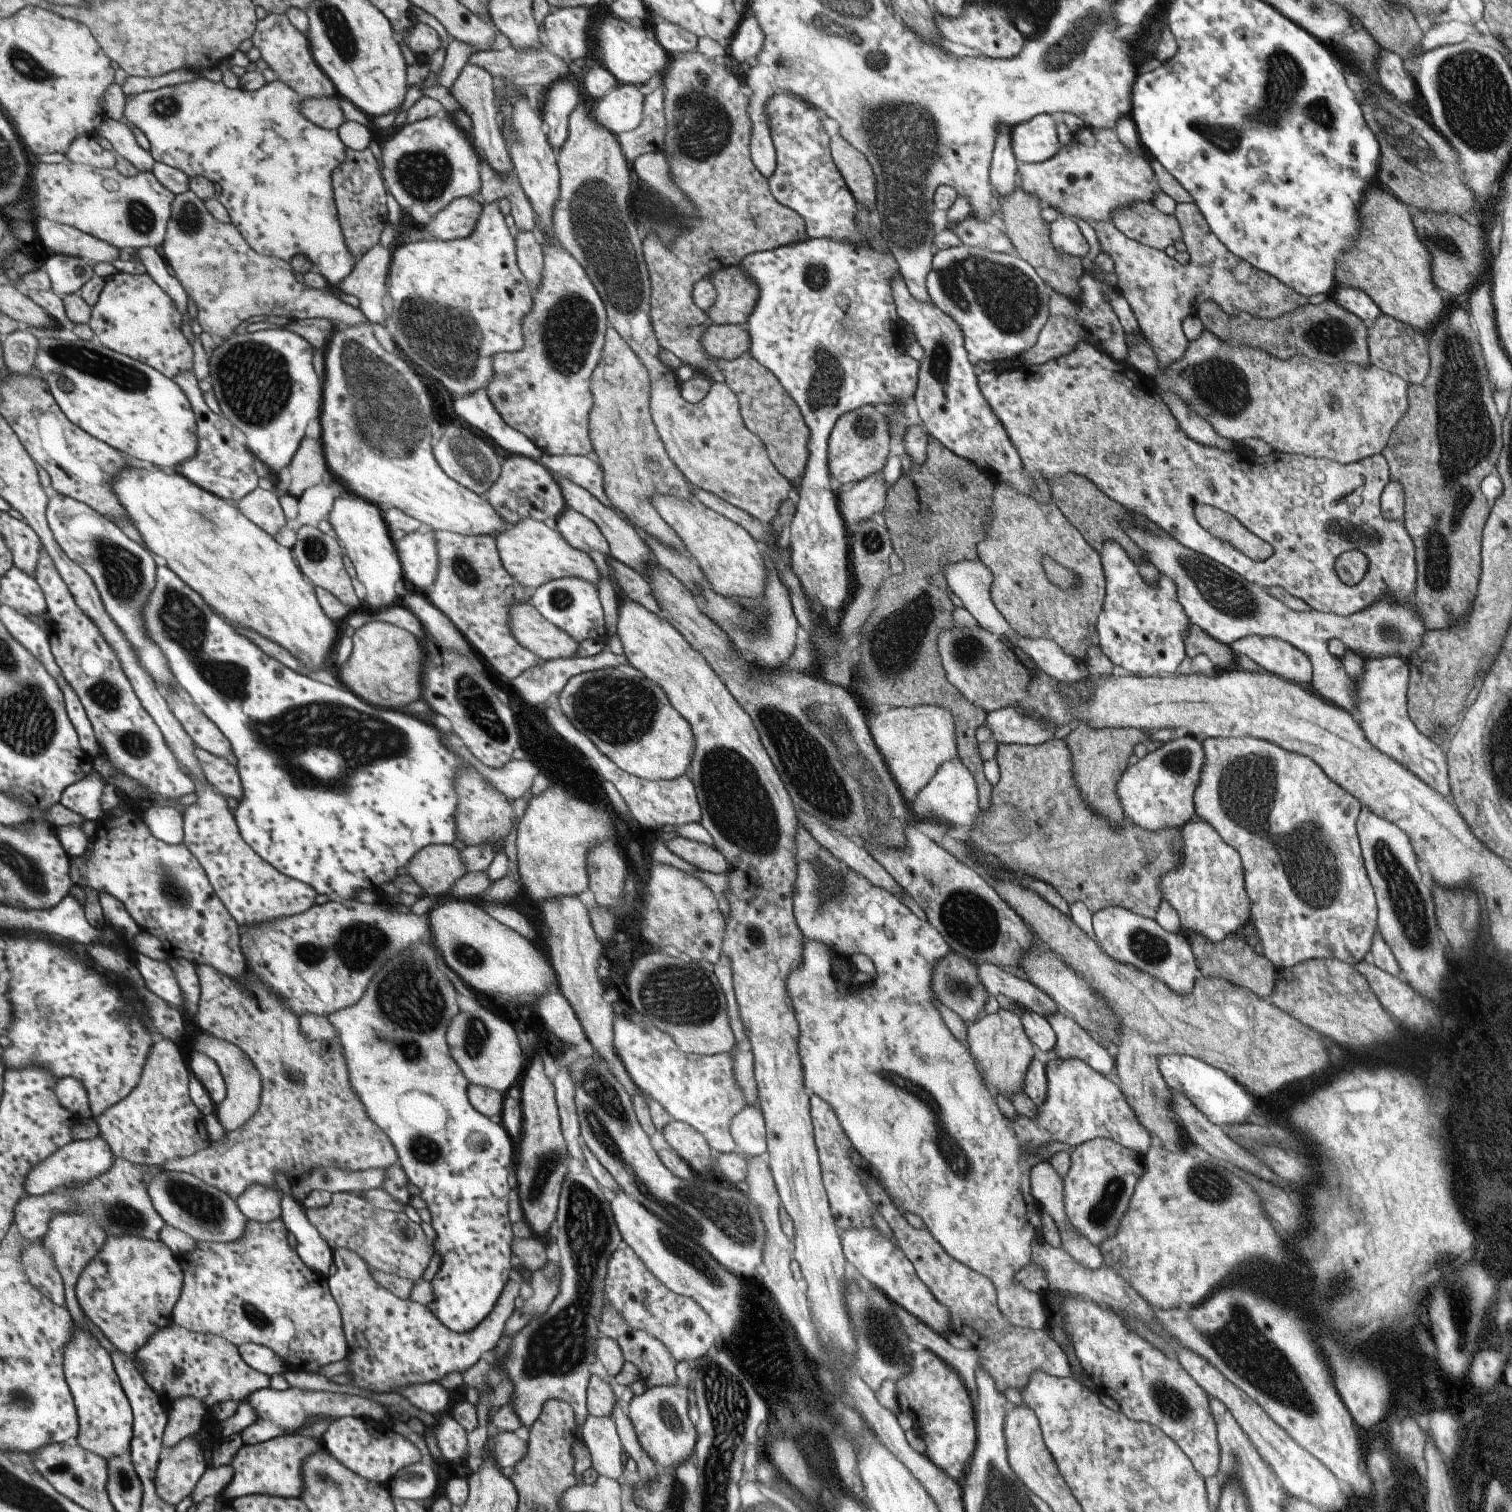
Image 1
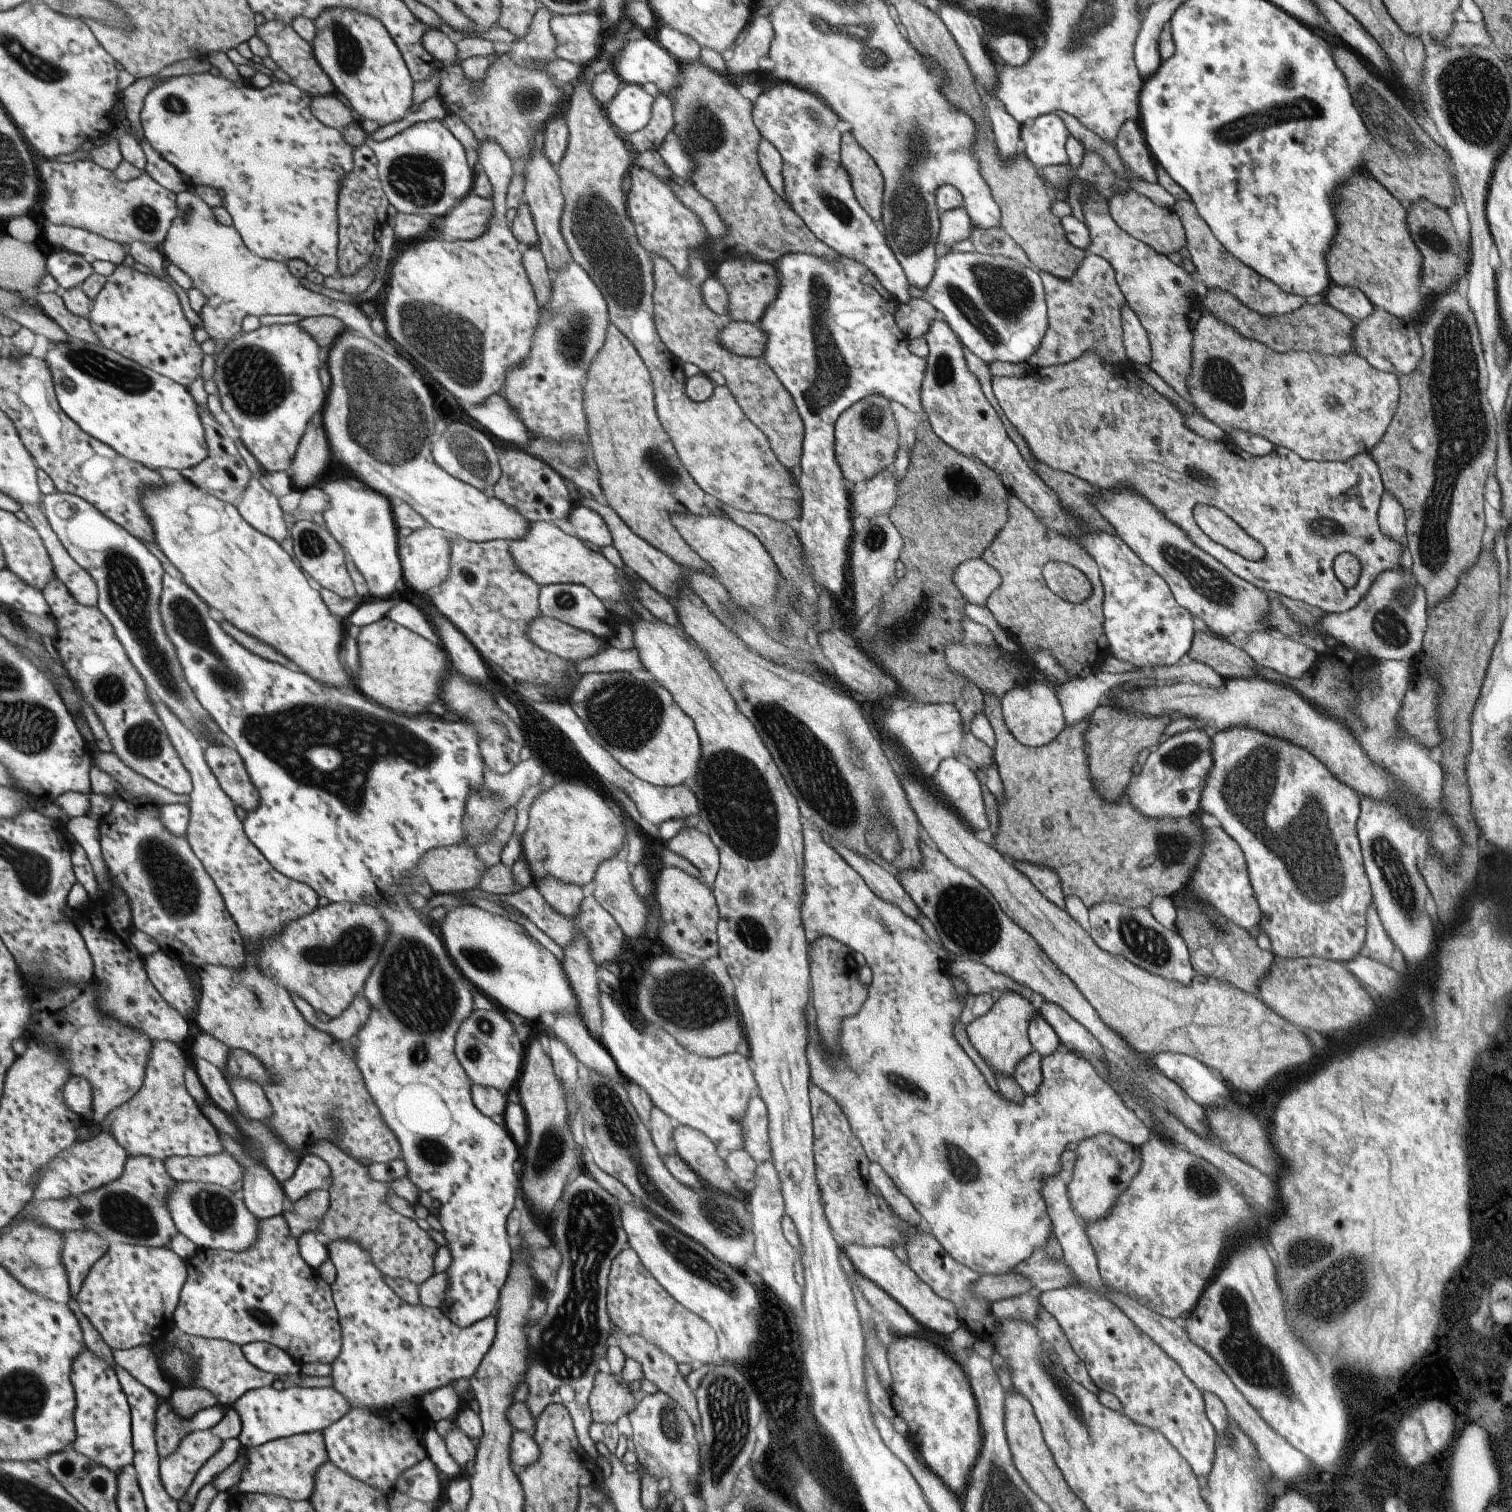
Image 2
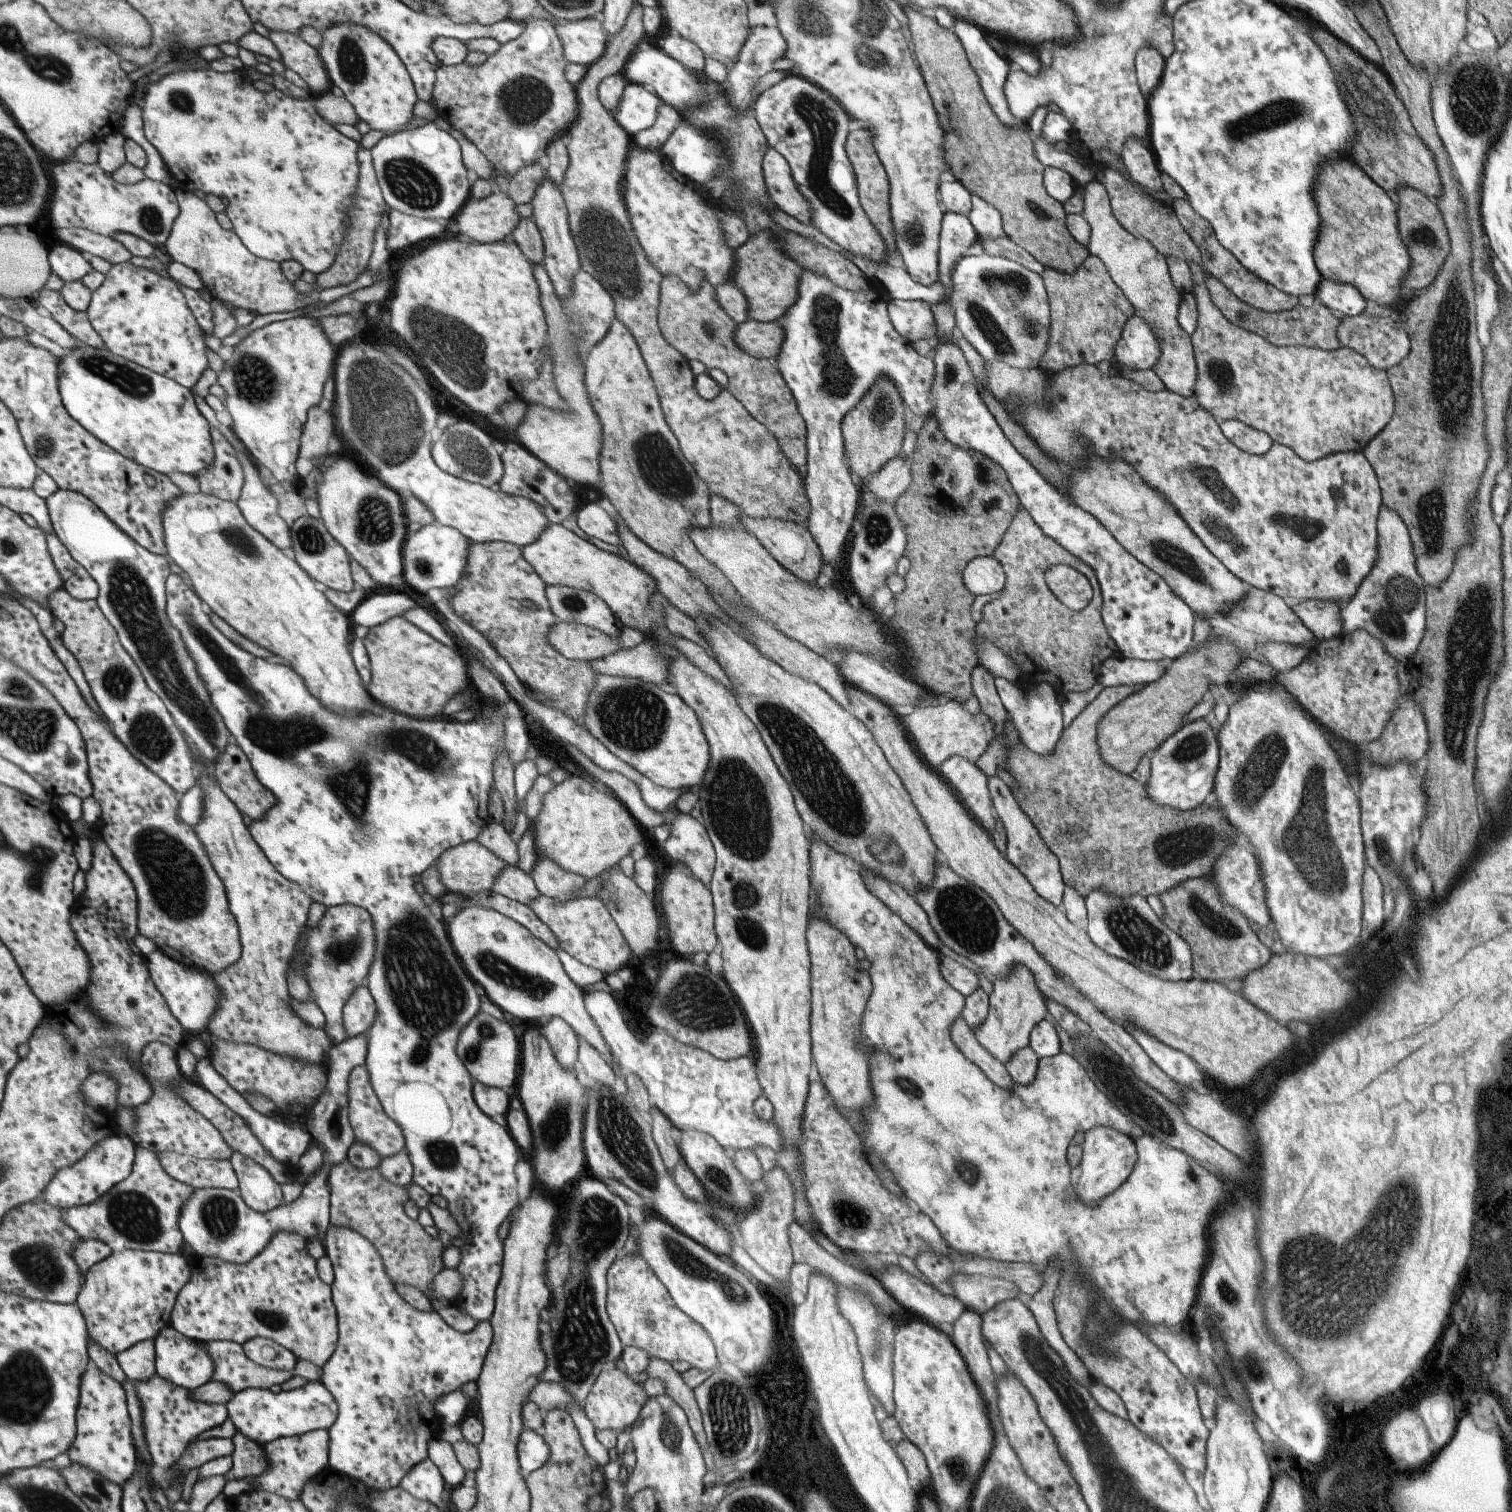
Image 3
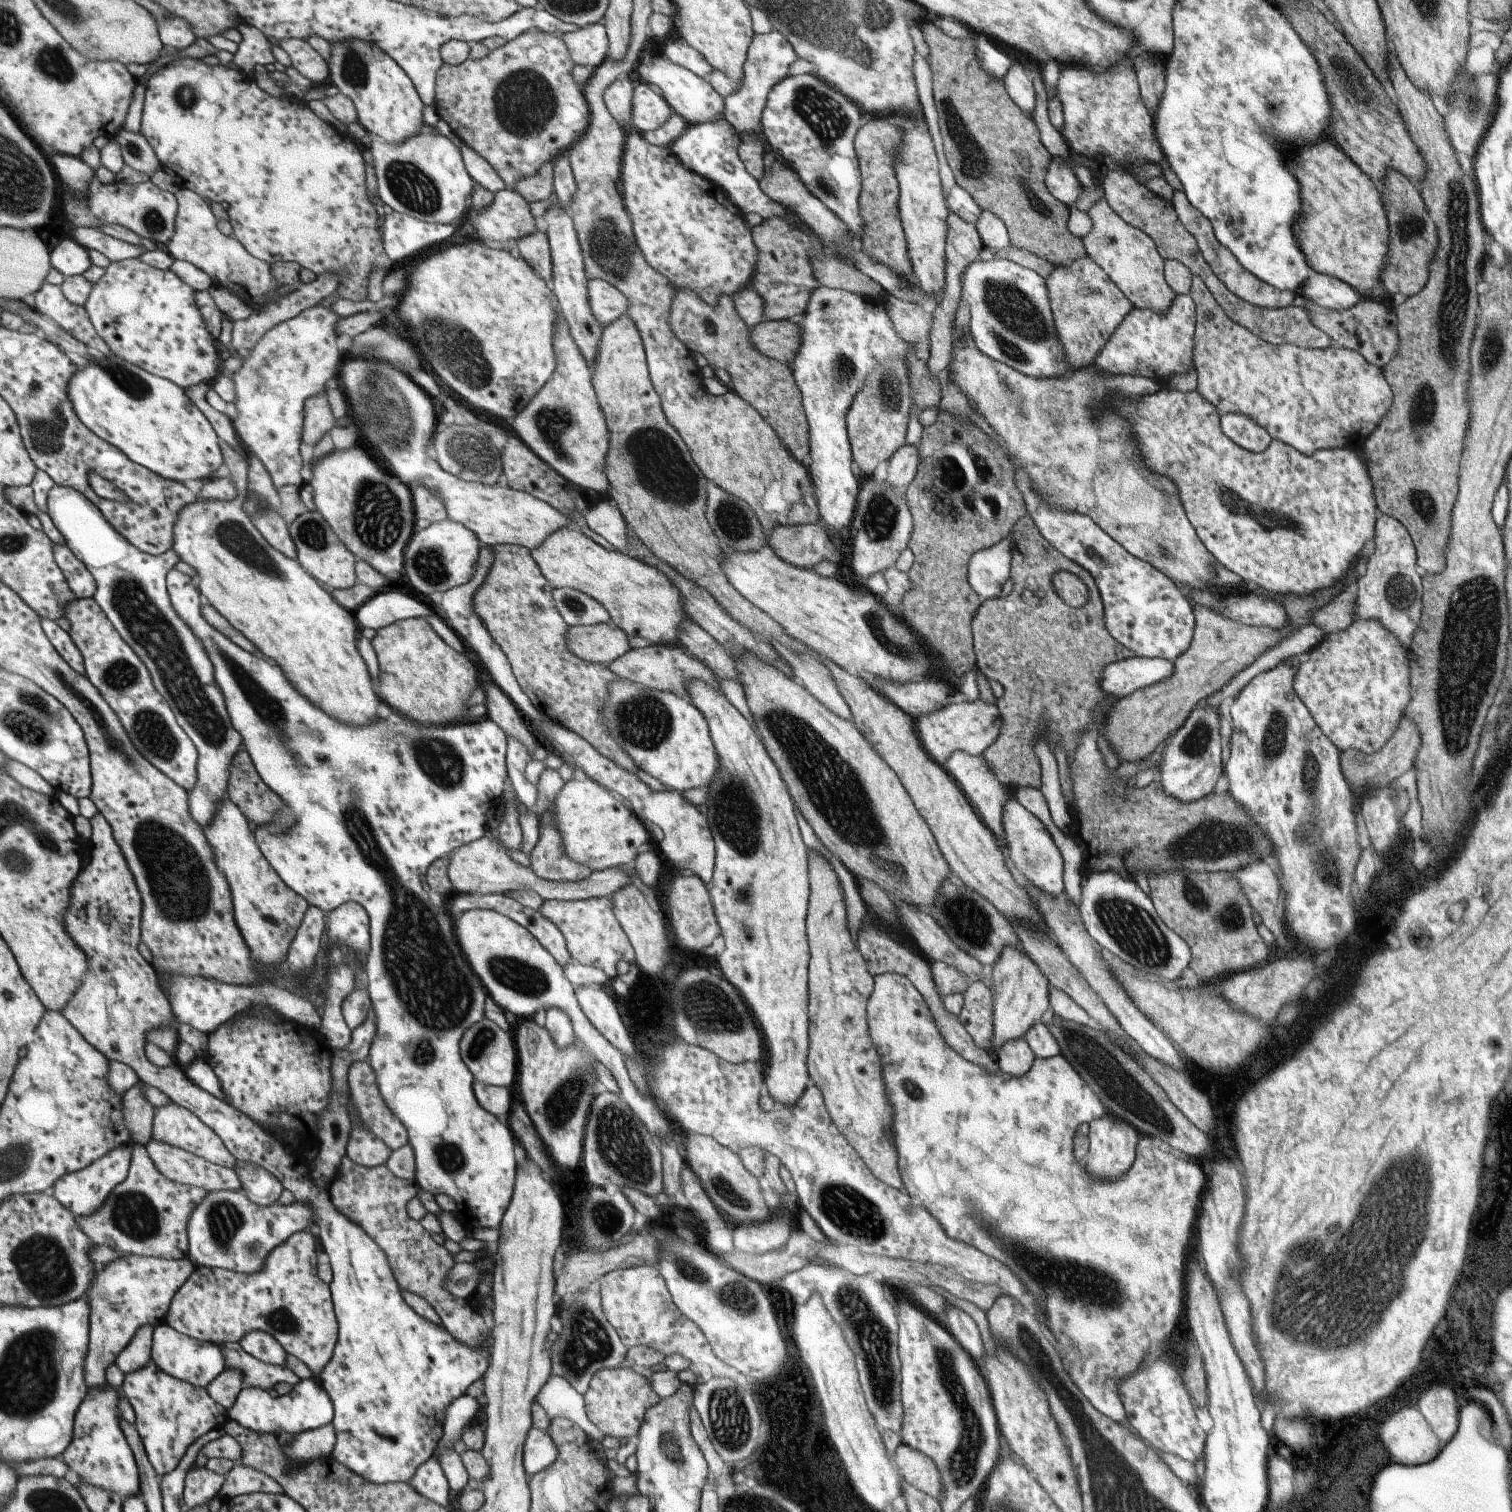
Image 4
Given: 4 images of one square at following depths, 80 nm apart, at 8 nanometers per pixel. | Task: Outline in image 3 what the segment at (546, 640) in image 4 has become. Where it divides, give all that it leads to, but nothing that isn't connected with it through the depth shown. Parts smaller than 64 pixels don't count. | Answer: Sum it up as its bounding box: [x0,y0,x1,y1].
[452,541,598,728]

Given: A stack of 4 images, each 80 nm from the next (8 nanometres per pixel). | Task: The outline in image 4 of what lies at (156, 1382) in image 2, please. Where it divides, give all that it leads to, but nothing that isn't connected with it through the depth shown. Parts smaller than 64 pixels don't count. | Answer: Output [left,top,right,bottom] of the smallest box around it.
[116,1325,154,1374]

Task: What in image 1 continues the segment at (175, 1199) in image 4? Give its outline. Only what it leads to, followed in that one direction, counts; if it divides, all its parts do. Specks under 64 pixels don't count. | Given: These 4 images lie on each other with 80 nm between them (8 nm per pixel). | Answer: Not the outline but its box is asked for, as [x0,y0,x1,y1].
[14,1157,168,1240]

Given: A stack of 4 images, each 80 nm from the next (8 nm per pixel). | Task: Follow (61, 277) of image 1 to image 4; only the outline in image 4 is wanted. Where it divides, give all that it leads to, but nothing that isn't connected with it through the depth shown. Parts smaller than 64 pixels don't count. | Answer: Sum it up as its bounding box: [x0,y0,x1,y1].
[51,237,93,276]

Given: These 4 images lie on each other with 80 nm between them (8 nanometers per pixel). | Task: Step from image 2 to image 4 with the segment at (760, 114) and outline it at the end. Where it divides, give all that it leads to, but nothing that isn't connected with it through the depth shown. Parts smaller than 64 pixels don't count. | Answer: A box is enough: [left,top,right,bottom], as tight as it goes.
[760,73,862,246]

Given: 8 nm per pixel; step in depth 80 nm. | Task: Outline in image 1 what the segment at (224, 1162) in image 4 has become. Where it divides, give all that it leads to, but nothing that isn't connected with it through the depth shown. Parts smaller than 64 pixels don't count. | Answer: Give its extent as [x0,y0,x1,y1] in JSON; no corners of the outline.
[95,1038,212,1166]

